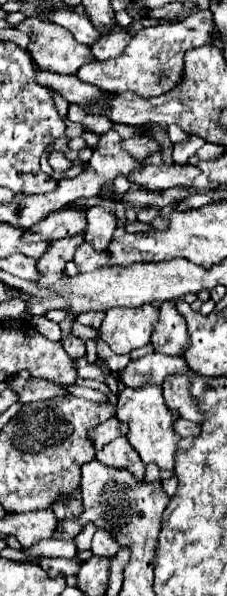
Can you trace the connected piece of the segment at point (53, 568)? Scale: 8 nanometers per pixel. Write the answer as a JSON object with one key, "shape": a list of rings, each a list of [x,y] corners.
{"shape":[[[77,556],[71,558],[71,560],[65,560],[65,558],[41,558],[39,564],[49,574],[49,578],[55,578],[55,576],[73,576],[73,574],[79,572],[79,566],[81,566]]]}

